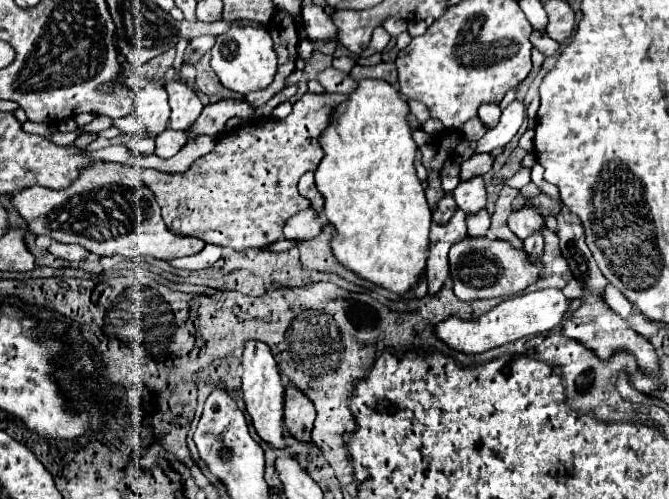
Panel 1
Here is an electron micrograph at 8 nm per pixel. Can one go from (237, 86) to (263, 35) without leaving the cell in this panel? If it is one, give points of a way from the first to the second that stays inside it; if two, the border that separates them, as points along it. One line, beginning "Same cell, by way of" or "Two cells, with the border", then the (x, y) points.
Same cell, by way of (238, 84), (237, 70)

